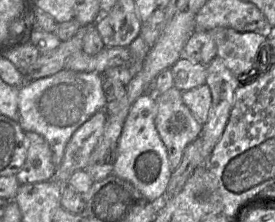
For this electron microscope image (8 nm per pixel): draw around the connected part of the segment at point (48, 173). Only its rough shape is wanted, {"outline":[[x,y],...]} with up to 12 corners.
{"outline":[[25,132],[27,156],[16,174],[20,184],[54,179],[47,140]]}

